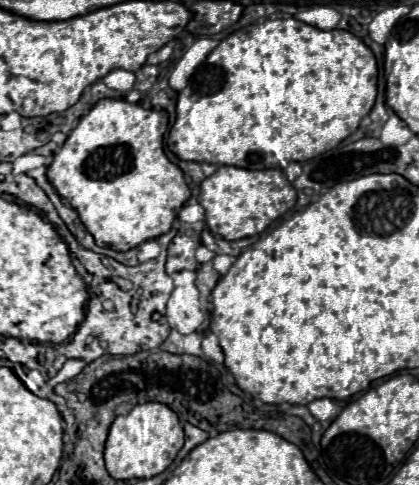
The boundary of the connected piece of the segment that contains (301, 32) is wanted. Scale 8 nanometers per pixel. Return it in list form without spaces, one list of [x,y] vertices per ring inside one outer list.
[[[294,17],[288,19],[268,19],[250,31],[236,31],[228,35],[220,45],[206,57],[206,61],[194,71],[190,77],[186,89],[178,93],[178,105],[176,105],[176,121],[168,135],[168,149],[182,161],[196,161],[196,163],[216,163],[216,165],[234,165],[242,169],[286,169],[290,161],[308,161],[318,153],[324,153],[328,149],[334,149],[340,141],[344,141],[352,131],[358,129],[362,117],[366,117],[374,105],[376,99],[376,83],[378,83],[378,67],[374,53],[352,33],[342,29],[322,31],[312,25],[306,25]]]

